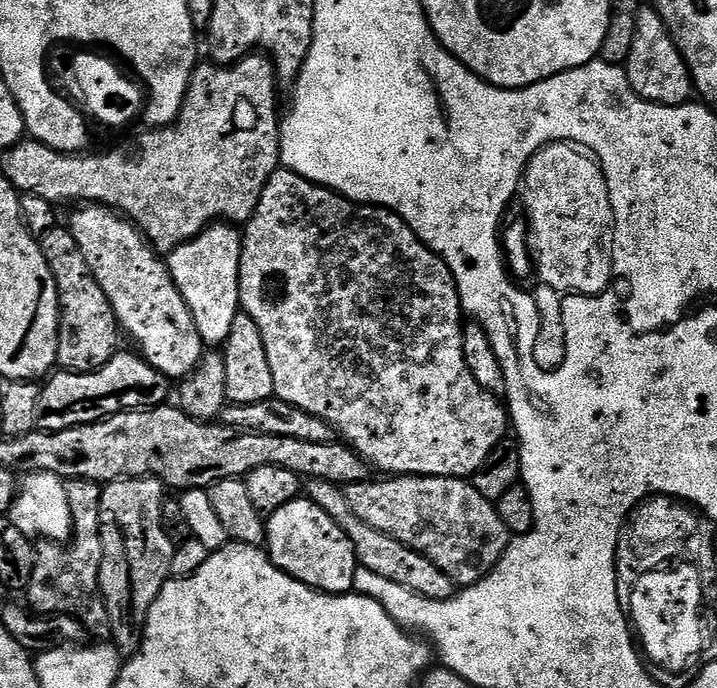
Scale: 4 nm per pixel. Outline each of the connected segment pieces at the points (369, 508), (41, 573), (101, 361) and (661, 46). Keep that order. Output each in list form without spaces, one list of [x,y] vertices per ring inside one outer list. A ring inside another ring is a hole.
[[[397,476],[395,478],[369,478],[360,484],[350,484],[344,488],[346,498],[350,502],[350,510],[366,522],[366,526],[374,526],[374,530],[382,530],[390,538],[402,542],[411,552],[422,554],[434,562],[457,586],[476,584],[502,558],[508,549],[510,533],[502,522],[495,503],[482,494],[471,482],[454,476]]]
[[[69,480],[68,501],[72,515],[72,539],[61,546],[56,542],[40,542],[35,545],[36,561],[30,574],[30,582],[26,589],[26,604],[33,613],[41,616],[69,616],[82,622],[85,633],[100,642],[111,641],[110,614],[104,605],[104,595],[100,592],[100,567],[102,566],[102,534],[100,519],[102,518],[103,487],[95,480]]]
[[[57,226],[46,230],[38,243],[54,274],[60,299],[57,365],[65,372],[93,372],[106,366],[121,347],[122,329],[102,286],[98,286],[90,266],[86,266],[86,258],[82,258],[82,250],[78,250],[78,242],[74,242],[71,227]]]
[[[644,6],[640,9],[634,30],[634,46],[630,50],[626,71],[630,86],[651,104],[678,106],[689,103],[691,96],[688,95],[693,95],[694,85],[686,62],[673,42],[666,22],[657,14],[655,7]]]

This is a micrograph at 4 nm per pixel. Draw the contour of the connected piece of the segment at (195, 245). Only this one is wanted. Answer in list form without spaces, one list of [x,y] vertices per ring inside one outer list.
[[[217,222],[204,229],[200,235],[190,242],[178,246],[167,257],[166,263],[182,298],[186,298],[186,306],[190,306],[190,314],[194,314],[194,326],[198,326],[198,334],[208,346],[222,346],[230,338],[230,326],[234,326],[236,313],[240,307],[240,249],[242,236],[233,225]]]

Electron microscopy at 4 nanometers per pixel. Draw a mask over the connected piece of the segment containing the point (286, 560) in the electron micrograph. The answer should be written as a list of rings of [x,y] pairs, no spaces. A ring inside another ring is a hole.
[[[297,498],[286,502],[266,520],[266,551],[276,568],[281,568],[298,582],[329,594],[348,594],[358,567],[356,551],[344,531],[310,499]]]

